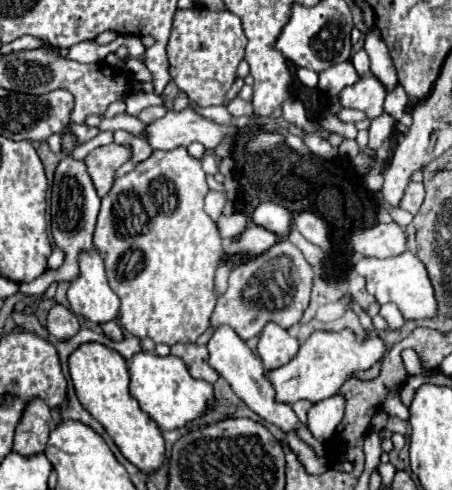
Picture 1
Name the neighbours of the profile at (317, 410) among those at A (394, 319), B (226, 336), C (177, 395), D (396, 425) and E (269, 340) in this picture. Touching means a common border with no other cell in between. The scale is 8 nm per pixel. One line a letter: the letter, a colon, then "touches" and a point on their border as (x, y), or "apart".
A: apart
B: touches (313, 435)
C: apart
D: apart
E: apart

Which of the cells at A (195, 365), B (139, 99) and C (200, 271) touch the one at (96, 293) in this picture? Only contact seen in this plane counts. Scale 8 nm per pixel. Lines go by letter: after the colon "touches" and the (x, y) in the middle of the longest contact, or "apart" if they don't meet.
A: apart
B: apart
C: touches (108, 281)

